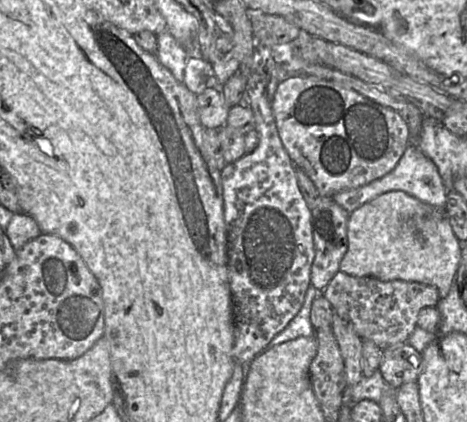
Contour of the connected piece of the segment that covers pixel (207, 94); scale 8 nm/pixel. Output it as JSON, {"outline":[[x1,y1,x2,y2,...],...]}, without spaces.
{"outline":[[207,87,197,96,198,115,204,128,220,129,226,125,230,107,226,104,222,89]]}

